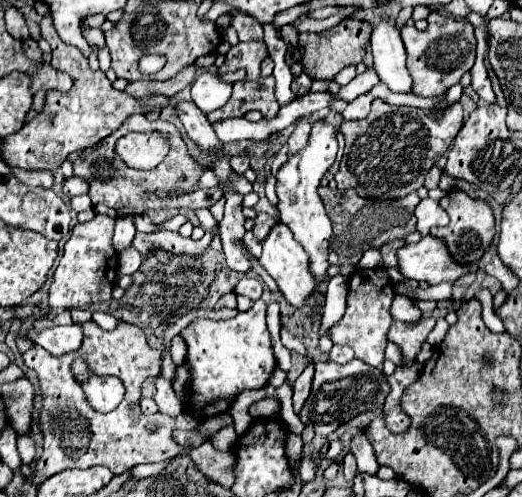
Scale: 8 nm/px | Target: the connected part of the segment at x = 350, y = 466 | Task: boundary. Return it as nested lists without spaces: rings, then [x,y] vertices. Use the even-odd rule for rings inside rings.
[[[351,451],[345,453],[345,457],[343,457],[343,471],[345,471],[347,481],[351,481],[357,473],[357,461],[355,461],[355,455]]]

